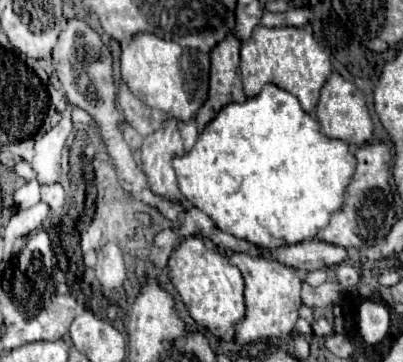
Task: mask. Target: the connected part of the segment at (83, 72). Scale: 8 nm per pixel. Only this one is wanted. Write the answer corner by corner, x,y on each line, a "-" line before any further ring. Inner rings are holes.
69,20
67,28
59,34
57,46
53,48
53,64
57,70
57,76
67,92
67,100
73,106
79,106
83,110
87,110
97,126
99,132
103,136
105,142
105,150
111,156
115,168
117,168
117,176
121,186
135,198
141,200
143,204
159,210
167,220
177,222
177,218
181,214
187,212
187,206
181,202
167,202
167,198
159,198
159,194
155,194
149,186
147,186
147,176
143,174
143,170
135,164
133,154
129,150
129,146
125,144
123,136
121,136
121,128
119,128
119,110
115,108
115,82
113,82
113,68
111,68
111,52
109,48
101,42
99,34
95,30
91,30
87,26
87,22
83,20

